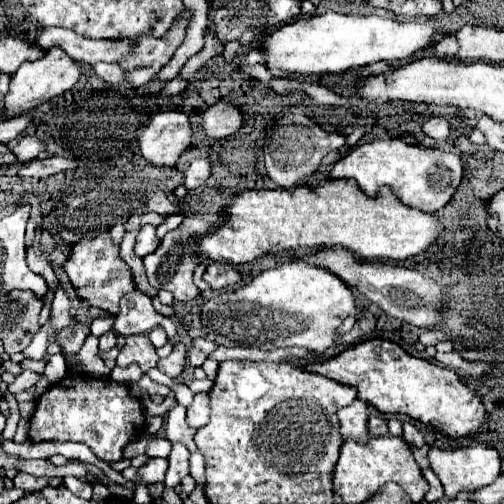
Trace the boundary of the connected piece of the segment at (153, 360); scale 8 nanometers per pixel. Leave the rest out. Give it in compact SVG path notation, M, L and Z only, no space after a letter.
M147 334L127 336L127 344L121 348L121 352L117 356L117 366L129 366L131 362L137 362L143 372L157 366L159 356Z

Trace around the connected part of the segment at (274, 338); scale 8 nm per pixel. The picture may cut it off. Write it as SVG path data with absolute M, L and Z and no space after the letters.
M299 260L299 262L285 262L277 268L265 270L259 276L255 276L249 284L237 288L235 292L223 292L221 296L211 298L209 302L203 304L201 324L207 338L223 346L255 346L261 350L301 346L321 354L327 348L335 346L335 340L341 336L335 332L349 316L355 316L355 296L351 288L329 270Z

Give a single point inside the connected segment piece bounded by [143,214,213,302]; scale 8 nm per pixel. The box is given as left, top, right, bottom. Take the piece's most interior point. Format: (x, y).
(171, 267)

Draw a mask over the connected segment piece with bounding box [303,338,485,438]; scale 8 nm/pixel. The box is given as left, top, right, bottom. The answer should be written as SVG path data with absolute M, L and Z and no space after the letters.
M371 338L359 342L341 354L303 366L307 372L315 372L337 380L341 384L353 386L357 398L375 406L383 414L405 414L423 424L431 424L439 432L459 438L467 434L477 434L479 426L485 422L483 402L477 398L475 390L463 384L453 370L439 368L427 360L407 354L399 344Z

